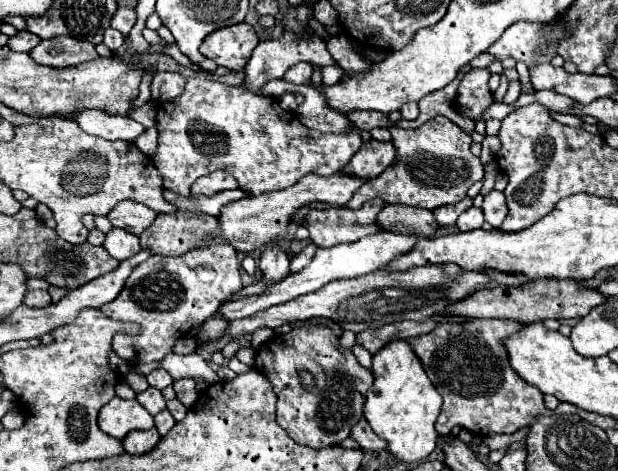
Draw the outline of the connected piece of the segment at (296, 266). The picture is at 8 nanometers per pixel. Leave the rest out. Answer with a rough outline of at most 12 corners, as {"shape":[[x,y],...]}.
{"shape":[[305,246],[293,260],[291,272],[305,268],[313,256],[317,246]]}

